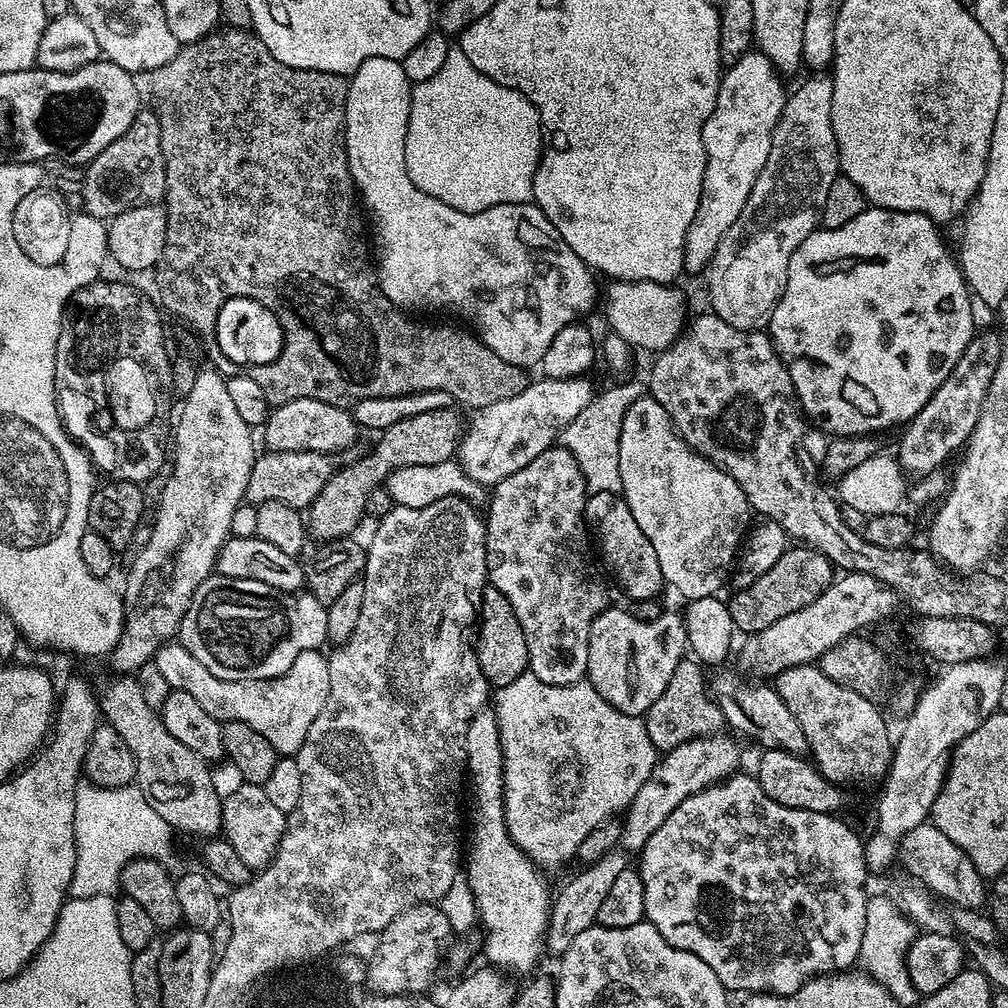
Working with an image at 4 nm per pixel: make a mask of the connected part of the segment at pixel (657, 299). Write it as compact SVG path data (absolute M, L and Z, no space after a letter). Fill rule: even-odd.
M612 280L609 285L607 327L617 332L633 349L645 348L651 354L659 354L685 335L688 308L676 286L649 280Z

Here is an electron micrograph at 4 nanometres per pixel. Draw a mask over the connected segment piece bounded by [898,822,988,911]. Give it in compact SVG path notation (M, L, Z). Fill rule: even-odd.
M925 822L901 835L898 842L898 860L907 872L912 874L923 887L941 899L948 898L955 907L979 911L988 900L988 886L985 880L970 861L965 851L950 838L946 837L935 824Z

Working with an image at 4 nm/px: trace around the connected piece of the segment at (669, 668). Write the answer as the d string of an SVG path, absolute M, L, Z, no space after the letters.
M609 606L598 614L598 618L594 618L592 629L588 635L586 679L598 690L602 699L610 702L610 706L614 706L627 716L643 717L654 706L654 702L662 697L662 692L665 690L667 682L670 681L670 676L685 659L688 651L688 631L679 611L665 610L661 616L653 620L639 620L634 618L634 614L627 607Z

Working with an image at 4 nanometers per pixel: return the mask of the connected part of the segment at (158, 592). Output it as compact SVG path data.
M215 370L207 371L197 371L190 394L183 397L181 408L179 405L180 421L174 424L176 461L172 464L172 477L160 492L160 505L156 508L152 533L141 546L140 553L133 558L128 568L128 581L122 587L124 630L110 653L113 673L116 674L136 674L144 663L151 661L156 652L179 633L182 618L189 615L196 593L211 577L208 575L213 575L221 546L230 539L230 518L234 510L245 503L246 482L250 482L250 470L258 455L256 444L252 441L254 432L238 414L227 390L227 379Z

